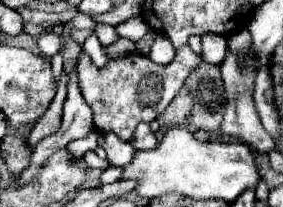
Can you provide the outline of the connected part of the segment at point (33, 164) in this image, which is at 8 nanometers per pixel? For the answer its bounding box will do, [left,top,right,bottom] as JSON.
[16,72,96,186]

